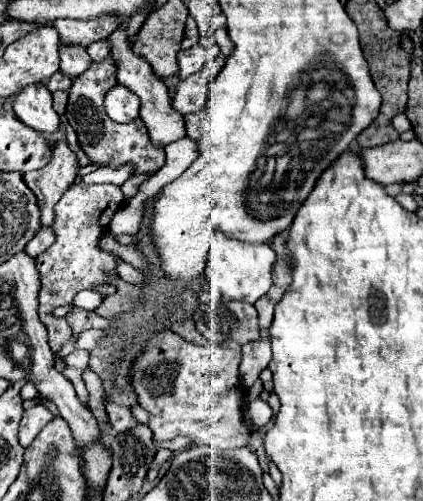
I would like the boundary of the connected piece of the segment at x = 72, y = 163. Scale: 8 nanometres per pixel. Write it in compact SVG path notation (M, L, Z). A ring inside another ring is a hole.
M57 140L51 144L51 160L45 168L23 174L25 184L35 192L41 210L41 224L51 226L55 214L53 208L65 194L65 190L73 184L77 176L79 164L75 154L69 150L65 140Z

